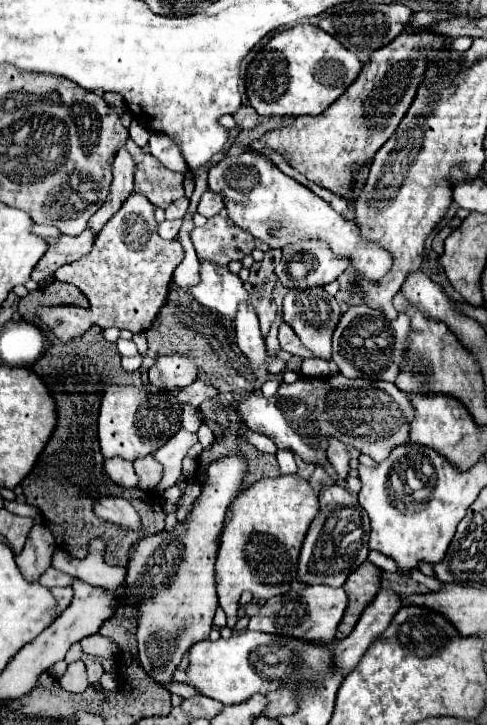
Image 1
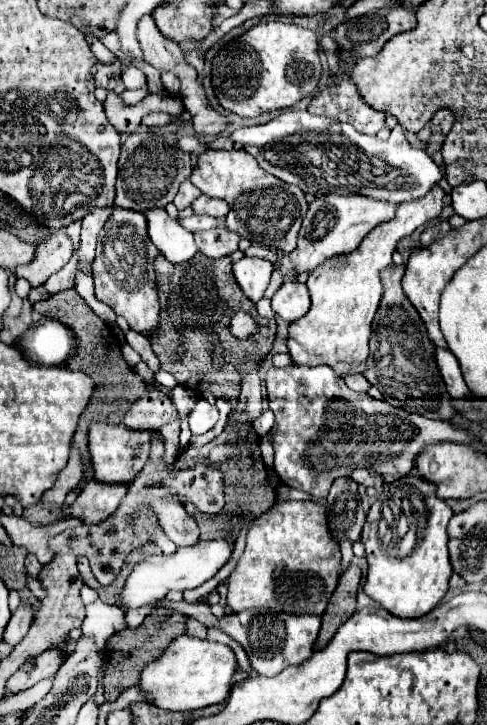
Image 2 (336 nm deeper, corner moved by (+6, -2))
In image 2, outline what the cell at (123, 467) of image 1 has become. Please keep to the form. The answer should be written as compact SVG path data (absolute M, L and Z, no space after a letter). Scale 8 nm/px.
M151 500L147 506L153 510L157 522L161 522L161 528L177 546L197 544L199 528L181 504L169 500Z

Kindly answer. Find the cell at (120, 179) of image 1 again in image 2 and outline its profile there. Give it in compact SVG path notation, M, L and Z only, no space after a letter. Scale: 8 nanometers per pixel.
M65 228L55 230L45 240L39 240L37 254L31 264L17 268L17 278L25 278L33 288L41 286L51 274L59 272L73 254L73 240Z

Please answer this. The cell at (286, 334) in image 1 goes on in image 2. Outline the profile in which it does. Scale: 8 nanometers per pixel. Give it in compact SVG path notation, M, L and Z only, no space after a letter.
M349 374L349 376L345 376L345 380L347 380L347 386L351 388L351 390L355 390L355 392L367 392L369 390L369 382L367 382L367 378L365 376L361 376L361 374Z

